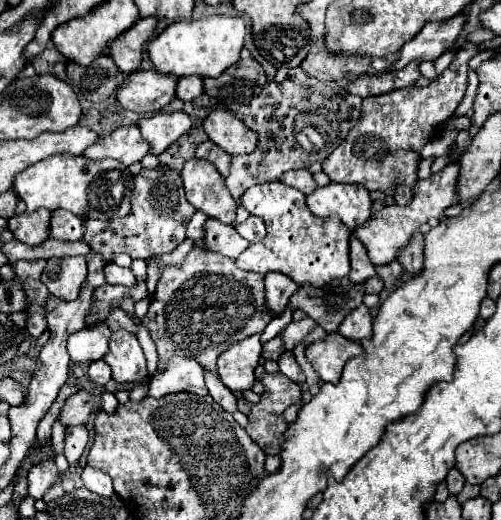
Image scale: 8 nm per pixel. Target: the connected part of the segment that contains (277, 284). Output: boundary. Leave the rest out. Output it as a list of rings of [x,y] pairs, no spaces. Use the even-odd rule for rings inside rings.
[[[268,273],[266,275],[266,305],[274,311],[284,311],[288,299],[298,291],[300,285],[296,285],[290,277],[282,273]]]

